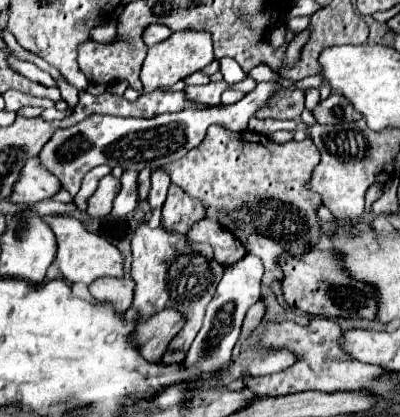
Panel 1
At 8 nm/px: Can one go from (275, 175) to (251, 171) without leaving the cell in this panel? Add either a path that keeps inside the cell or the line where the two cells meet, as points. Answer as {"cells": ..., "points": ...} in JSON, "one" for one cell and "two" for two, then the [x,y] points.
{"cells":"one","points":[[259,165]]}

